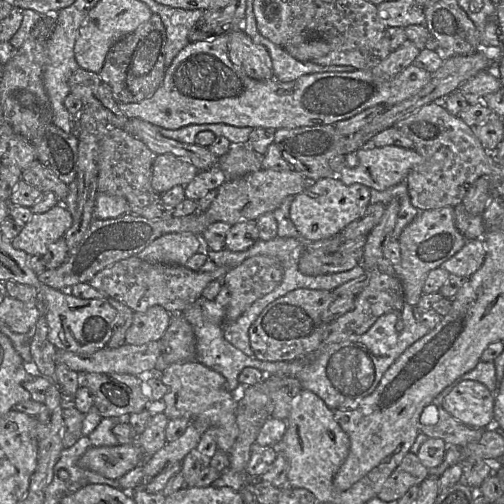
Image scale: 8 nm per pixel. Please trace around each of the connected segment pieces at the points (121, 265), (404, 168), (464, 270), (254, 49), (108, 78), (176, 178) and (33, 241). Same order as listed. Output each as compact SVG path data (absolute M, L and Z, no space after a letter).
M137 255L120 260L98 272L88 283L105 291L111 298L127 305L134 312L145 312L160 305L170 313L182 313L196 302L200 302L203 290L215 280L222 280L228 268L218 266L210 272L192 271L176 264L151 263Z
M363 146L346 155L344 165L337 177L346 185L363 184L378 191L384 191L405 181L409 172L422 161L422 156L414 149L399 146Z
M483 238L468 240L465 245L441 266L450 274L470 277L480 269L486 257Z
M242 29L230 33L228 54L231 62L247 76L260 81L274 78L269 51L254 43Z
M152 13L147 22L141 24L134 32L110 48L98 74L102 82L111 86L113 99L118 104L139 103L158 90L166 71L166 42L165 26L160 16Z
M172 154L157 155L153 163L151 185L162 195L175 186L186 186L196 177L199 170L184 158Z
M62 203L57 204L45 213L34 213L11 244L30 256L43 256L52 243L64 237L72 222L69 210Z

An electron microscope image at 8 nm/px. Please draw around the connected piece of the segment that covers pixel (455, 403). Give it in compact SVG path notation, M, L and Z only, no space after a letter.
M463 380L443 398L441 407L469 427L486 429L494 425L494 400L484 384Z

